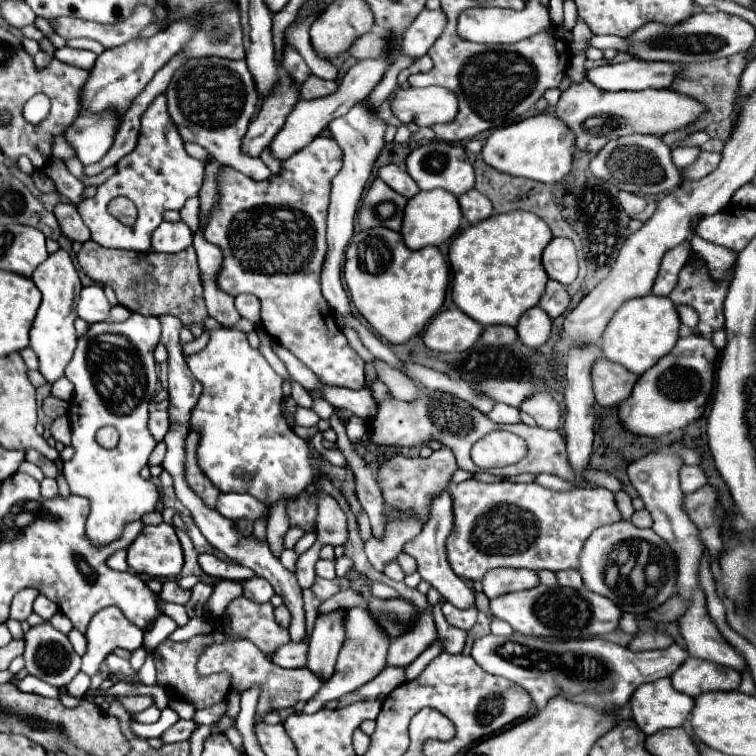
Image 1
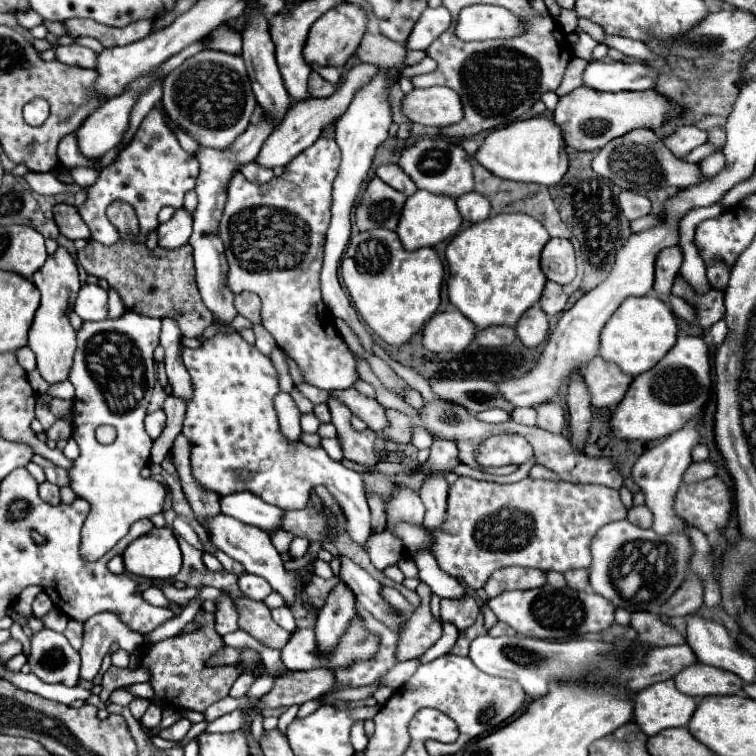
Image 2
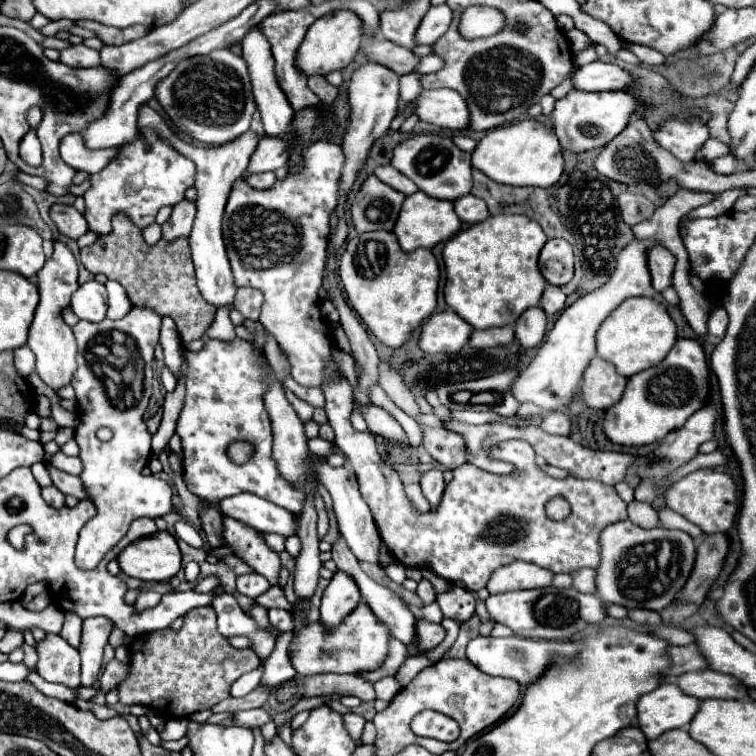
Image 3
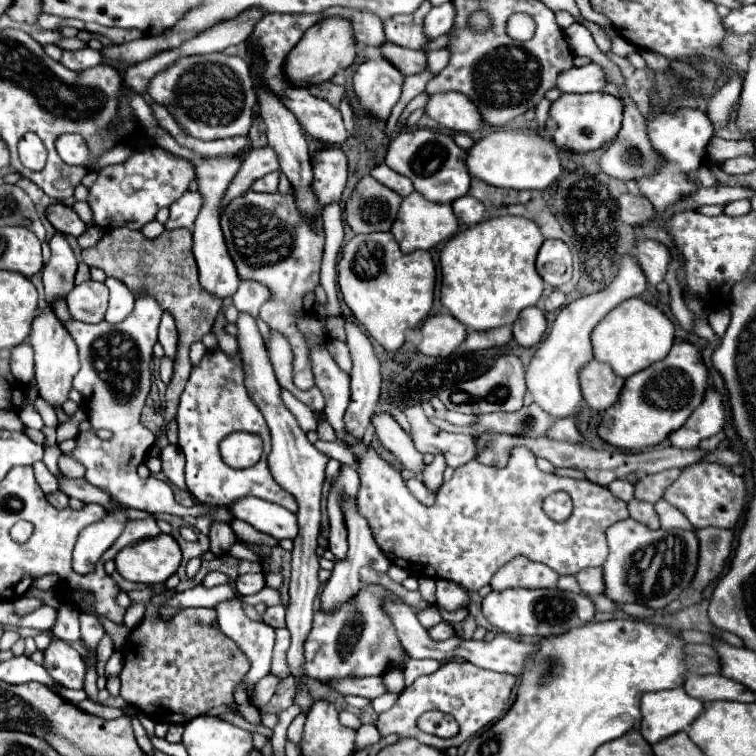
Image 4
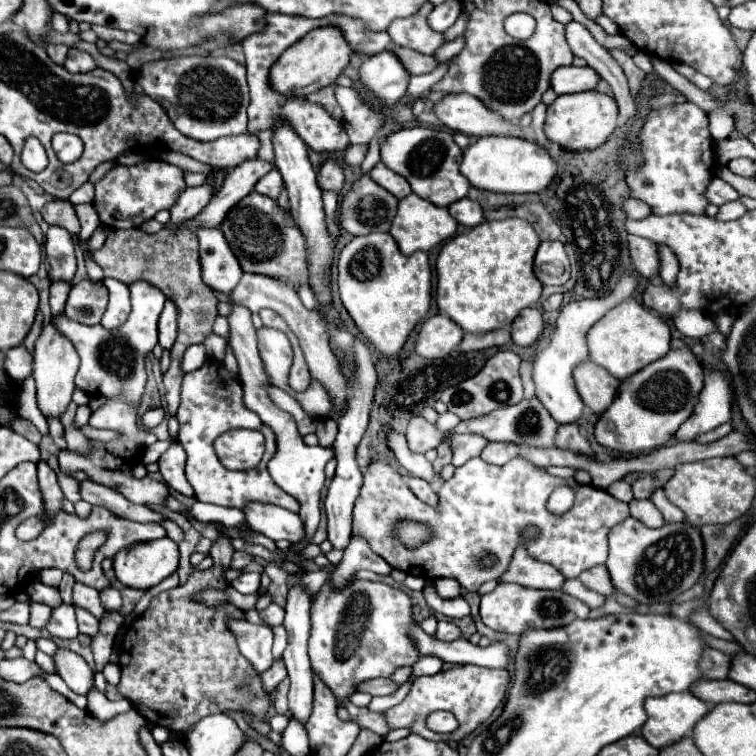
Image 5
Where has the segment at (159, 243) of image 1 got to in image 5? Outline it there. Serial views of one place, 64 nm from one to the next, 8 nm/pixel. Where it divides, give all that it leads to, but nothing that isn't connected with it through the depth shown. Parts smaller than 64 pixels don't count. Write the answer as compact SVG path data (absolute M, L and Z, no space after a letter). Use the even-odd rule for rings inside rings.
M202 184L198 188L186 188L176 204L170 208L170 224L182 224L192 220L202 212L202 208L210 202L212 198L212 186Z

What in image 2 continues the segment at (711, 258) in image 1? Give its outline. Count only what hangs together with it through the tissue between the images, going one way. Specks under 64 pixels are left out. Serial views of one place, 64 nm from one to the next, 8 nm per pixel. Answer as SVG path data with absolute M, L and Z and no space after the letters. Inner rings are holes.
M712 262L712 266L708 266L708 270L706 270L706 276L708 276L708 282L712 288L724 290L728 284L728 278L730 278L730 268L728 268L728 264L722 266L720 262Z

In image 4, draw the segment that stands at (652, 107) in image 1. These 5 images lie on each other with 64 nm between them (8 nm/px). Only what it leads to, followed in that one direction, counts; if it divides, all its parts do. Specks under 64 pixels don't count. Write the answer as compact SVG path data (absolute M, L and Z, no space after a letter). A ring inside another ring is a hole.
M606 92L594 94L562 94L552 102L550 116L546 120L546 136L556 142L560 150L590 152L598 150L616 138L624 114L624 102L618 96Z

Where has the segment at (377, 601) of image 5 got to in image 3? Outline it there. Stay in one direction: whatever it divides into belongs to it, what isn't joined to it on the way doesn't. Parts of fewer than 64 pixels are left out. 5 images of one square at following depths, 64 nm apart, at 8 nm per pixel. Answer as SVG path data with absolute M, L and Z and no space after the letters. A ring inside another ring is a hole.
M358 606L352 616L348 616L338 628L326 630L320 622L292 632L292 642L288 646L290 662L298 676L312 674L356 674L362 670L376 670L388 650L390 630L368 610L368 606Z

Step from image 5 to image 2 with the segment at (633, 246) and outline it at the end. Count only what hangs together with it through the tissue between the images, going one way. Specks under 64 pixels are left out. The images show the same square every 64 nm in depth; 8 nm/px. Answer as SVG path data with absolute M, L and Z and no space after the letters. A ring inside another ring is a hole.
M678 246L674 248L666 248L664 252L660 252L658 260L656 260L656 280L654 280L654 292L658 296L668 296L674 284L676 274L680 272L684 254Z

